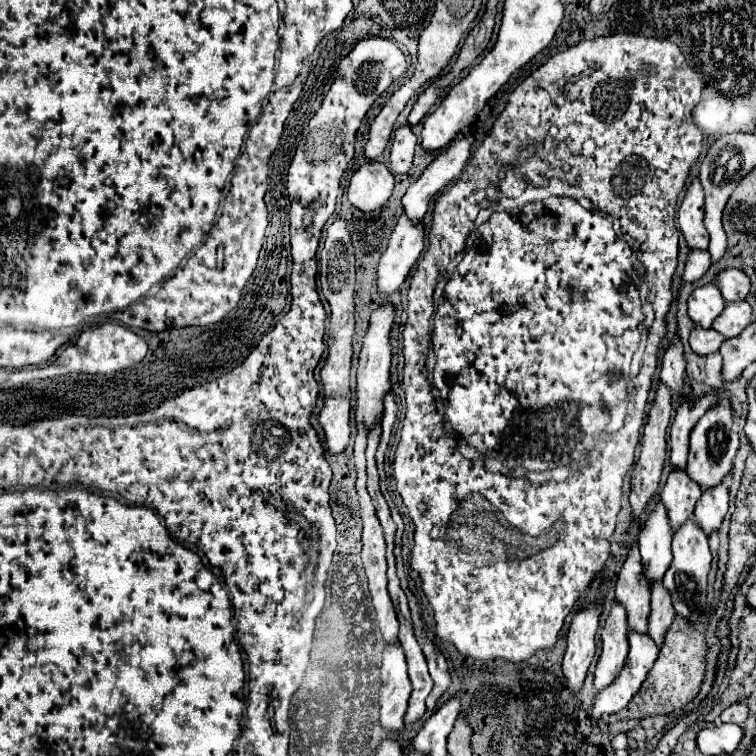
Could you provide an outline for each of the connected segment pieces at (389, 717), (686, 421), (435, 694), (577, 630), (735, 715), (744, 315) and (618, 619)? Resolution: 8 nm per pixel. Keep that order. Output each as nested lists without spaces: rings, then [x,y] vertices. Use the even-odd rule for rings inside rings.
[[[386,646],[380,674],[380,726],[384,732],[394,734],[404,730],[406,704],[412,684],[406,674],[406,658],[402,646]]]
[[[706,394],[696,402],[684,402],[674,416],[674,422],[670,426],[670,466],[672,470],[684,470],[686,468],[686,456],[688,456],[688,436],[696,422],[704,416],[704,412],[714,406],[718,396]]]
[[[396,542],[396,548],[394,548],[394,556],[396,556],[396,562],[398,562],[398,578],[400,578],[400,586],[402,590],[406,592],[408,596],[408,606],[412,610],[412,622],[414,622],[414,630],[416,630],[416,640],[426,656],[426,662],[428,662],[428,668],[430,668],[430,676],[434,680],[434,688],[426,700],[426,712],[428,716],[436,710],[436,702],[438,698],[448,690],[450,686],[450,674],[448,674],[448,664],[446,664],[446,658],[442,656],[442,652],[434,646],[432,640],[428,640],[428,636],[424,634],[424,624],[422,624],[422,618],[420,618],[420,608],[418,608],[418,602],[414,598],[414,594],[410,592],[408,588],[408,580],[406,580],[406,574],[404,574],[404,564],[402,564],[402,556],[400,556],[400,542]]]
[[[588,606],[580,610],[570,624],[568,648],[564,654],[562,672],[572,692],[578,692],[582,688],[586,672],[594,658],[594,646],[596,646],[594,636],[598,630],[600,612],[602,612],[600,606]]]
[[[736,702],[736,704],[728,706],[728,708],[720,714],[720,718],[722,718],[722,722],[732,722],[732,724],[744,726],[744,722],[746,722],[746,718],[748,718],[748,712],[750,712],[750,708],[748,708],[744,702]]]
[[[740,300],[740,302],[732,302],[726,304],[724,314],[720,314],[714,320],[714,330],[718,330],[720,334],[724,334],[724,338],[734,338],[738,336],[748,324],[752,322],[752,308],[748,302]]]
[[[614,602],[610,616],[602,628],[602,654],[594,672],[594,690],[600,694],[604,686],[610,686],[620,674],[620,666],[624,666],[624,658],[628,654],[628,624],[624,608]]]

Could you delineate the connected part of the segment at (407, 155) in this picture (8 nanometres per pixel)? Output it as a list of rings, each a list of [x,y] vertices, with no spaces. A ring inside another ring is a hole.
[[[402,126],[394,132],[394,142],[390,150],[390,164],[388,168],[394,174],[406,174],[412,166],[414,158],[414,148],[416,148],[416,136],[412,134],[410,126]]]

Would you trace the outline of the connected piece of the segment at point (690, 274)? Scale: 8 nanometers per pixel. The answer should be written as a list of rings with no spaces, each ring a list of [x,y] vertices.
[[[690,250],[686,270],[684,270],[684,282],[698,280],[708,268],[710,268],[710,254],[702,250]]]

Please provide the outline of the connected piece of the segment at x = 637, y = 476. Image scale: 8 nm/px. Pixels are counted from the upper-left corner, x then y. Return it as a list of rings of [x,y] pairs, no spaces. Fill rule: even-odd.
[[[660,384],[658,386],[658,392],[656,392],[656,400],[654,400],[654,406],[650,410],[650,416],[648,416],[648,422],[644,426],[644,434],[642,434],[642,452],[640,452],[640,458],[632,470],[632,494],[630,494],[630,504],[632,504],[632,516],[634,516],[634,522],[640,520],[640,514],[642,510],[648,506],[648,502],[656,496],[658,492],[658,486],[660,486],[660,476],[662,476],[662,468],[664,468],[664,458],[666,458],[666,428],[670,424],[670,412],[672,412],[672,406],[670,406],[670,400],[672,400],[672,394],[670,390]]]

